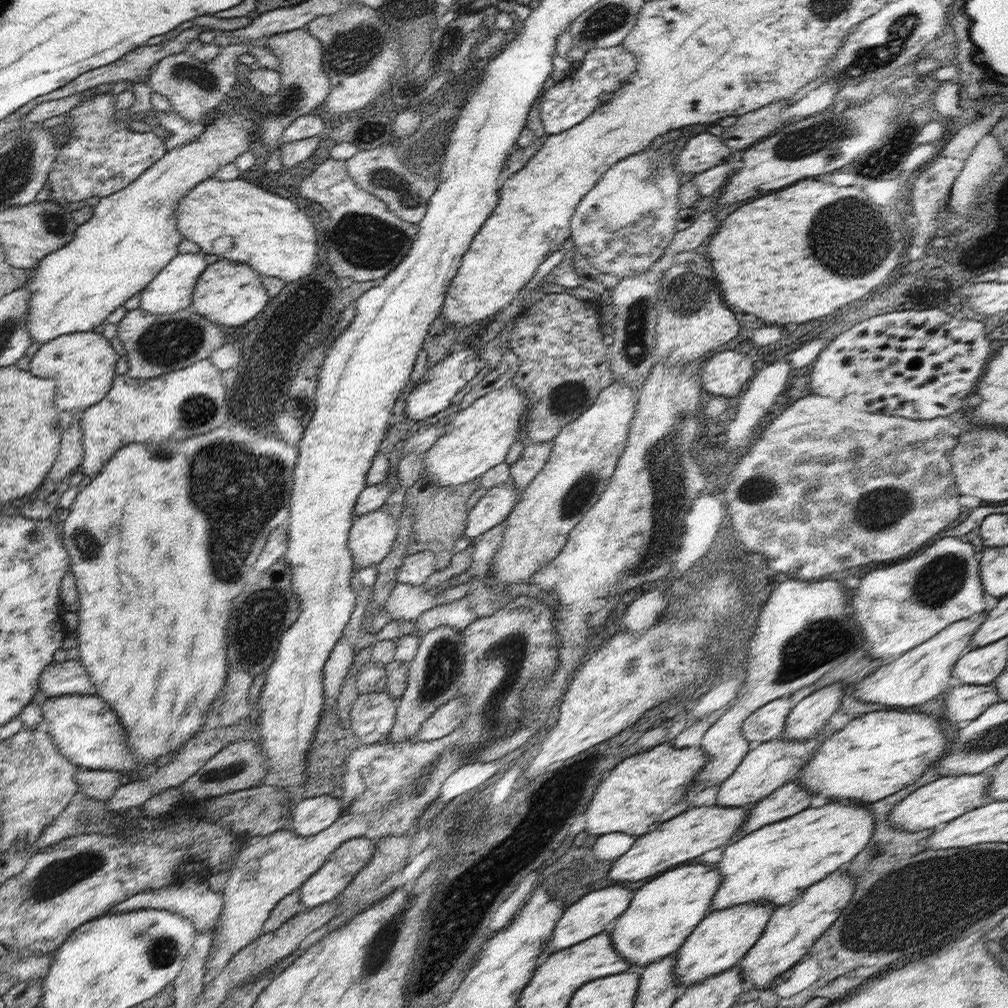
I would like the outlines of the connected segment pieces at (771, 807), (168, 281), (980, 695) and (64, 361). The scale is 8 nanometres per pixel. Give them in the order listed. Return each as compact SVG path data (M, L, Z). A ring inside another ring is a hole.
M796 780L778 787L772 794L751 806L746 823L742 825L739 832L736 832L734 838L730 839L730 845L752 831L782 821L782 818L794 816L802 810L807 810L812 802L810 800L812 796L814 794L808 790L802 790L802 786Z
M202 251L200 253L178 253L140 293L141 309L150 314L174 314L179 310L189 308L193 304L195 284L208 266L204 256L205 253Z
M962 685L947 690L942 699L946 703L946 718L950 722L966 722L978 718L989 706L996 704L999 697L996 685Z
M102 333L64 334L42 345L30 362L30 373L53 378L56 383L55 404L61 411L79 414L102 401L113 385L119 355Z

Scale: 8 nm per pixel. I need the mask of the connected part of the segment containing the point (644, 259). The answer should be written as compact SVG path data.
M648 146L642 152L627 156L611 166L595 187L582 197L572 215L571 239L575 244L575 252L583 254L600 273L613 274L620 280L648 271L664 255L678 232L676 224L681 209L679 192L686 178L675 171L676 159L677 156L672 155L670 149L651 149Z

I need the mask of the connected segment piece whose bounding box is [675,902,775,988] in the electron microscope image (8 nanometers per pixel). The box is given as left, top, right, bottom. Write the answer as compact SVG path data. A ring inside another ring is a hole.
M749 902L708 913L676 953L677 981L688 988L705 978L737 966L758 942L774 910L775 904L772 903Z

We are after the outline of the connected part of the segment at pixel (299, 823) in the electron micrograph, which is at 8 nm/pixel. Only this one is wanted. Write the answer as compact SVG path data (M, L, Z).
M330 794L298 800L289 827L300 837L310 837L328 829L342 815L341 799Z

